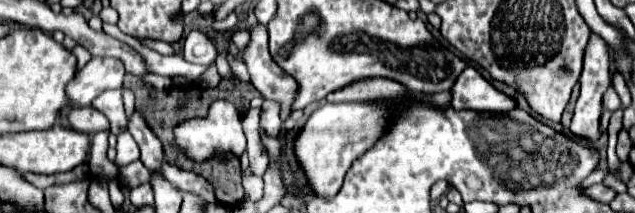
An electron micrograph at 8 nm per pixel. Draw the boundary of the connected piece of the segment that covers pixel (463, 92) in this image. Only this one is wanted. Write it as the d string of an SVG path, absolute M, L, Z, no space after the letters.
M466 66L458 76L458 82L450 88L454 110L474 110L502 114L514 108L514 100L498 92L488 80L484 80L474 66Z

